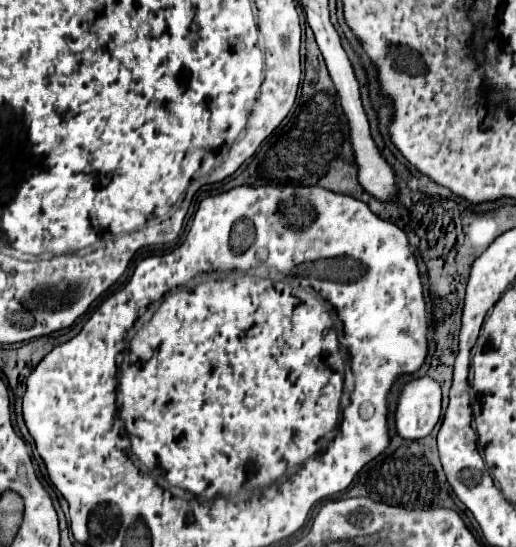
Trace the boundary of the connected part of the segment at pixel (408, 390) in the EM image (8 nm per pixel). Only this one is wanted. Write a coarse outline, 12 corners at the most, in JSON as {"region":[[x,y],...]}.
{"region":[[430,376],[408,380],[398,396],[398,436],[418,440],[442,416]]}

